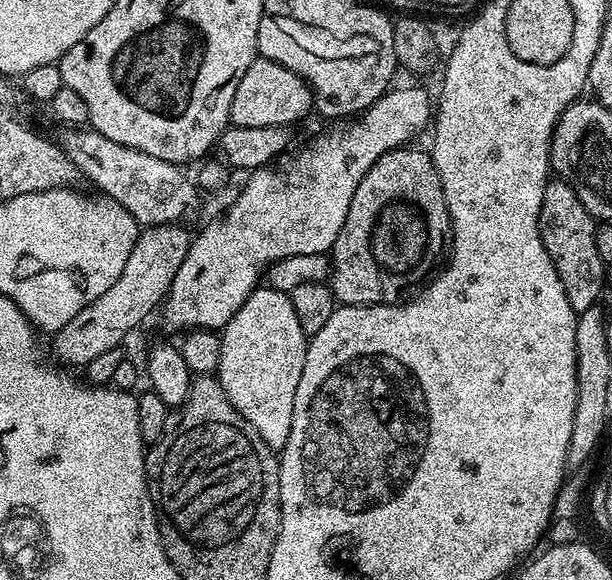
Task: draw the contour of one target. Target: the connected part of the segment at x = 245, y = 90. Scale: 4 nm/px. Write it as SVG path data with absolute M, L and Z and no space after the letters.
M258 57L253 60L247 73L243 73L243 81L239 81L239 89L235 89L229 122L234 127L254 127L255 125L283 127L299 122L308 111L312 112L314 107L313 88L305 80L275 61Z

